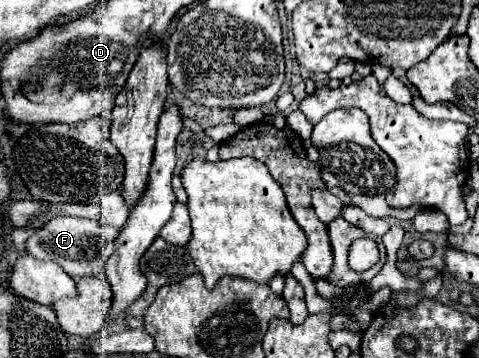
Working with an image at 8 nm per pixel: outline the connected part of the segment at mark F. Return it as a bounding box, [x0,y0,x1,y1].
[27,216,121,280]

